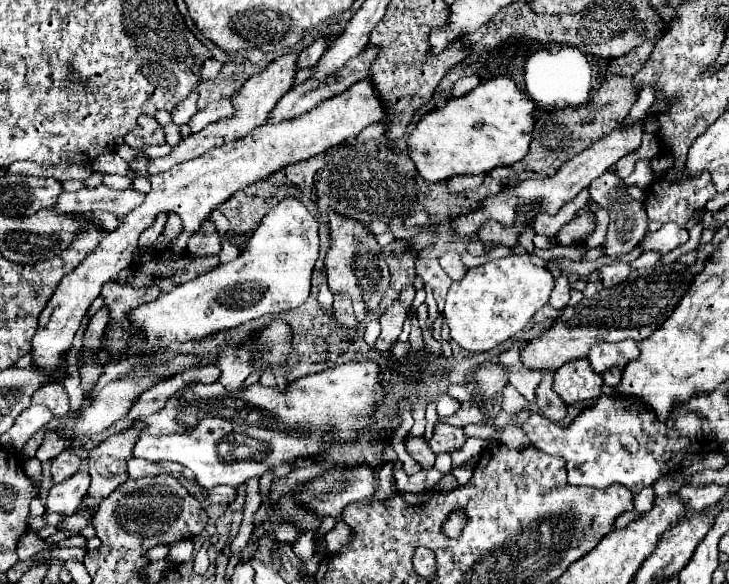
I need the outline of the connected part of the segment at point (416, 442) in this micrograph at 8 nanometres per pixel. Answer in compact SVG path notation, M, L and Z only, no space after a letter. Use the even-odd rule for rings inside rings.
M407 433L405 439L403 439L403 443L405 443L407 453L409 453L417 463L421 463L423 469L433 467L433 463L435 463L435 453L431 451L431 447L429 447L429 443L427 443L425 439L419 439L419 437Z

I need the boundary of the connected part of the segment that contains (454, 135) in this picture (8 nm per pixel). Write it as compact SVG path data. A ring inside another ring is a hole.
M507 77L479 83L471 93L453 97L445 107L433 109L421 117L409 137L409 159L415 163L419 175L431 183L513 165L529 151L533 109L533 101Z

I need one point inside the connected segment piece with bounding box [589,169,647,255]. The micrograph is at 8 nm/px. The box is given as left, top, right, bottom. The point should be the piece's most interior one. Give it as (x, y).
(628, 222)

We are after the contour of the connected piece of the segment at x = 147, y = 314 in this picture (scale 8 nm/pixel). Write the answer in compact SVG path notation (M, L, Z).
M295 197L281 201L273 207L261 221L261 225L253 231L251 239L245 243L241 255L231 263L221 263L213 271L199 275L193 281L187 281L173 291L159 295L157 301L145 303L129 313L129 321L135 327L141 327L147 333L149 343L143 347L149 353L163 353L171 341L189 341L189 339L205 339L217 331L237 327L245 321L259 319L263 315L277 315L287 309L295 309L305 303L311 289L311 273L319 255L319 235L317 235L317 221L313 215L303 207L303 203Z

